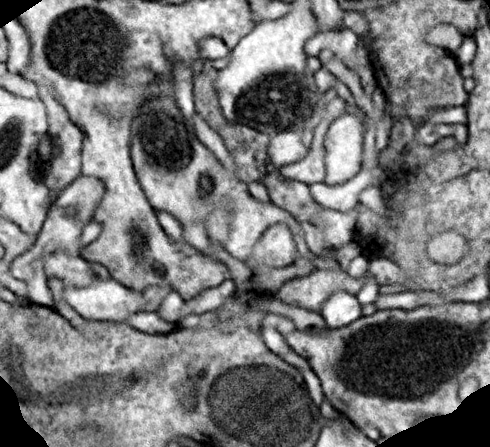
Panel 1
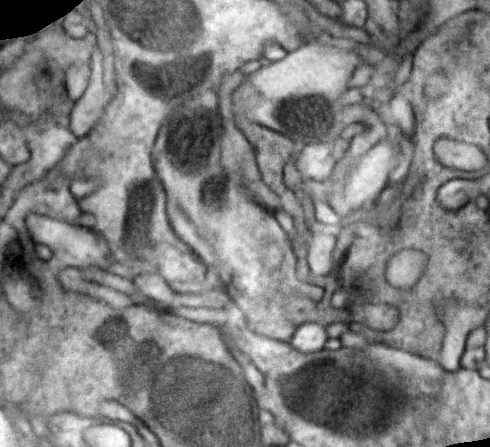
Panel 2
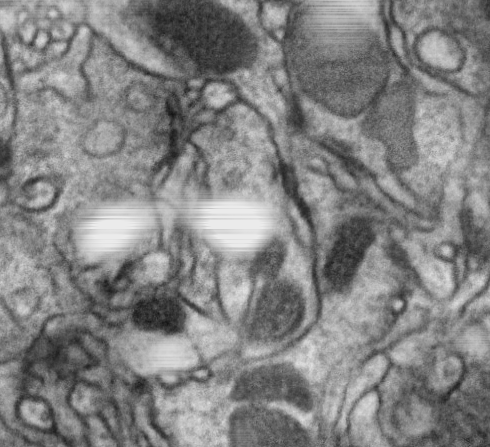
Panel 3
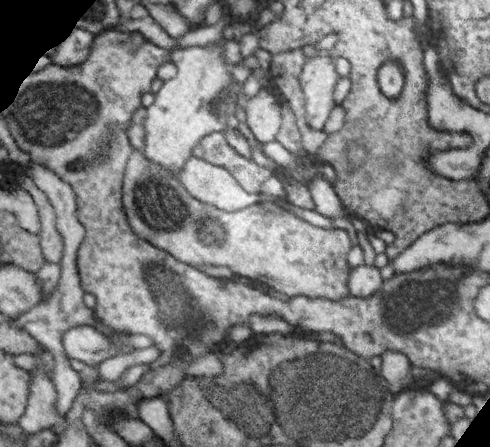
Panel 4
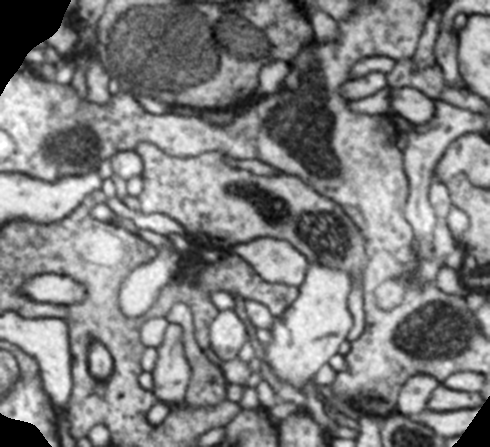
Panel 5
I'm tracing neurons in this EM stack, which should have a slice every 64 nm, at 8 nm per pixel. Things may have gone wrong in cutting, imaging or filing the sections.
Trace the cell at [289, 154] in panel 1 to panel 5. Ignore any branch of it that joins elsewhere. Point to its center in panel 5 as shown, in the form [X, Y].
[229, 337]

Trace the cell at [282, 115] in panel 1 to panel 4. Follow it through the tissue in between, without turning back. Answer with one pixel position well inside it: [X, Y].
[201, 95]

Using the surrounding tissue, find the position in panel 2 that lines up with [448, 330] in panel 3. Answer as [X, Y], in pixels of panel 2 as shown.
[21, 176]

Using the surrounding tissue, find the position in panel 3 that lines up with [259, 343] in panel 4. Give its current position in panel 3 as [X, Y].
[334, 142]

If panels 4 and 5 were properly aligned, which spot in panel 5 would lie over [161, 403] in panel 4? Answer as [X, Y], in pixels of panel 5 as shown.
[326, 42]

